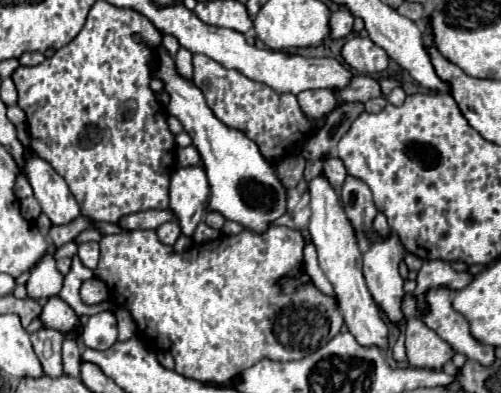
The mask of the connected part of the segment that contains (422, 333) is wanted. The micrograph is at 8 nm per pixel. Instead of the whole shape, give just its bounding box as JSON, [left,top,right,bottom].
[406,317,454,369]

